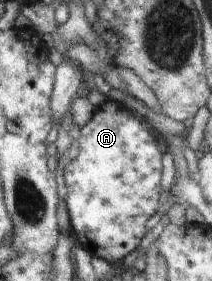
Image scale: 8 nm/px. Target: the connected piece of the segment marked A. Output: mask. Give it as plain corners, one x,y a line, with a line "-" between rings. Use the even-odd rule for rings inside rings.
107,100
101,107
96,109
93,117
80,127
81,136
78,138
79,141
79,153
77,157
73,160
67,160
67,165
64,168
64,179
67,186
66,195
66,209
68,211
68,218
71,222
72,235
78,238
77,243
79,243
84,249
89,251
89,253
95,257
100,257
105,259
110,264
117,259
127,258
128,255
137,247
141,239
145,236
147,230
145,229
145,223
149,217
154,215
157,210
160,209
159,197
161,197
161,173
162,173
162,163
161,159
163,153
159,151
157,145
155,144
155,139
153,139
154,129
148,130
142,120
135,119
133,114
125,105
119,102

